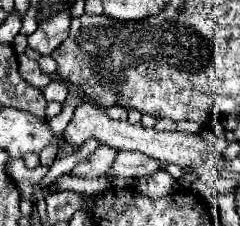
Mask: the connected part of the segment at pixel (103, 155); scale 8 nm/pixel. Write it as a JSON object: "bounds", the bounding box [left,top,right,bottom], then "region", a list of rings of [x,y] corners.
{"bounds":[72,146,118,178],"region":[[[100,146],[90,158],[80,162],[72,174],[80,178],[102,178],[108,174],[108,166],[114,162],[118,150],[112,150],[112,146]]]}

